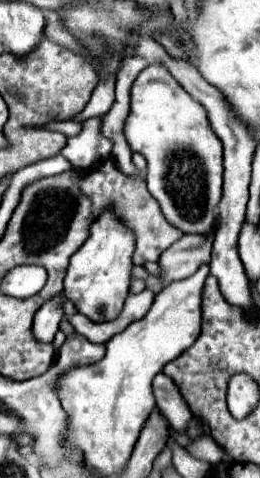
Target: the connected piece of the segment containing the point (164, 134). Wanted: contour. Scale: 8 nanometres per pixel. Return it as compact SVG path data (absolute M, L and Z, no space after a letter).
M152 63L136 77L130 89L130 115L124 125L124 135L130 149L148 161L146 185L150 195L160 203L166 221L186 235L210 235L216 219L214 209L222 195L222 143L218 143L218 137L210 131L204 107L182 89L166 65Z

